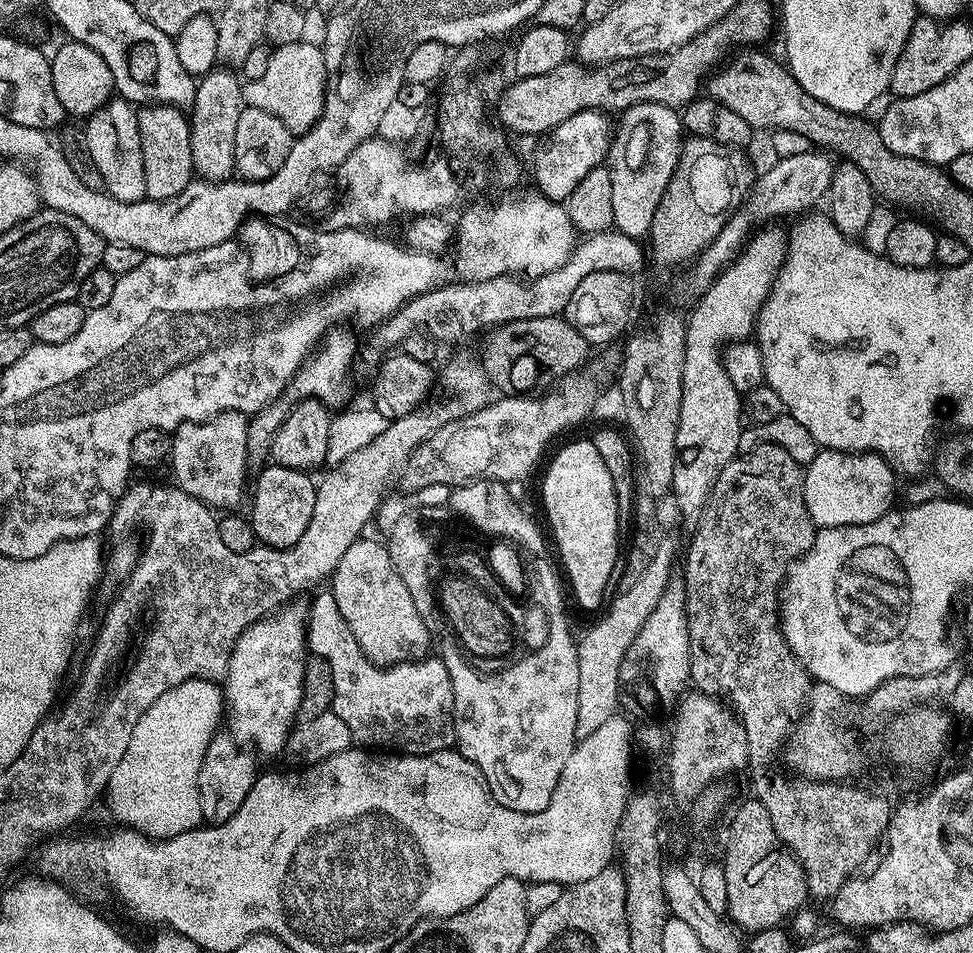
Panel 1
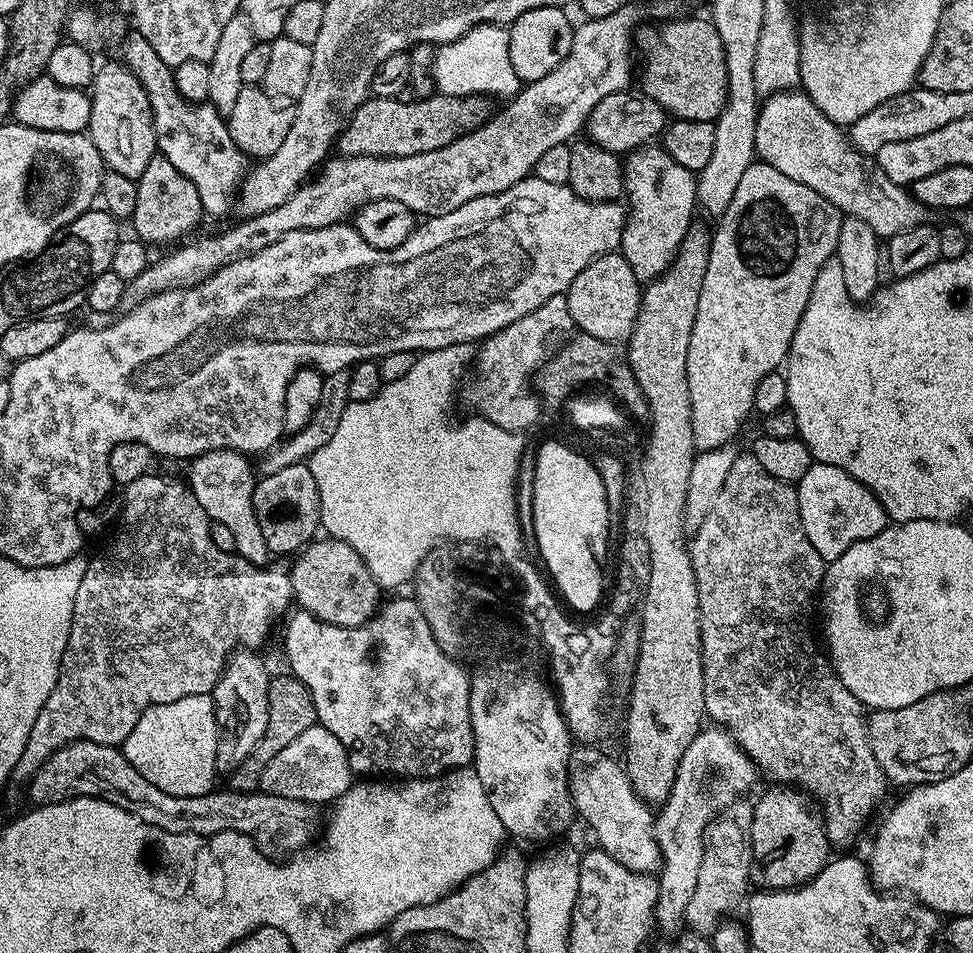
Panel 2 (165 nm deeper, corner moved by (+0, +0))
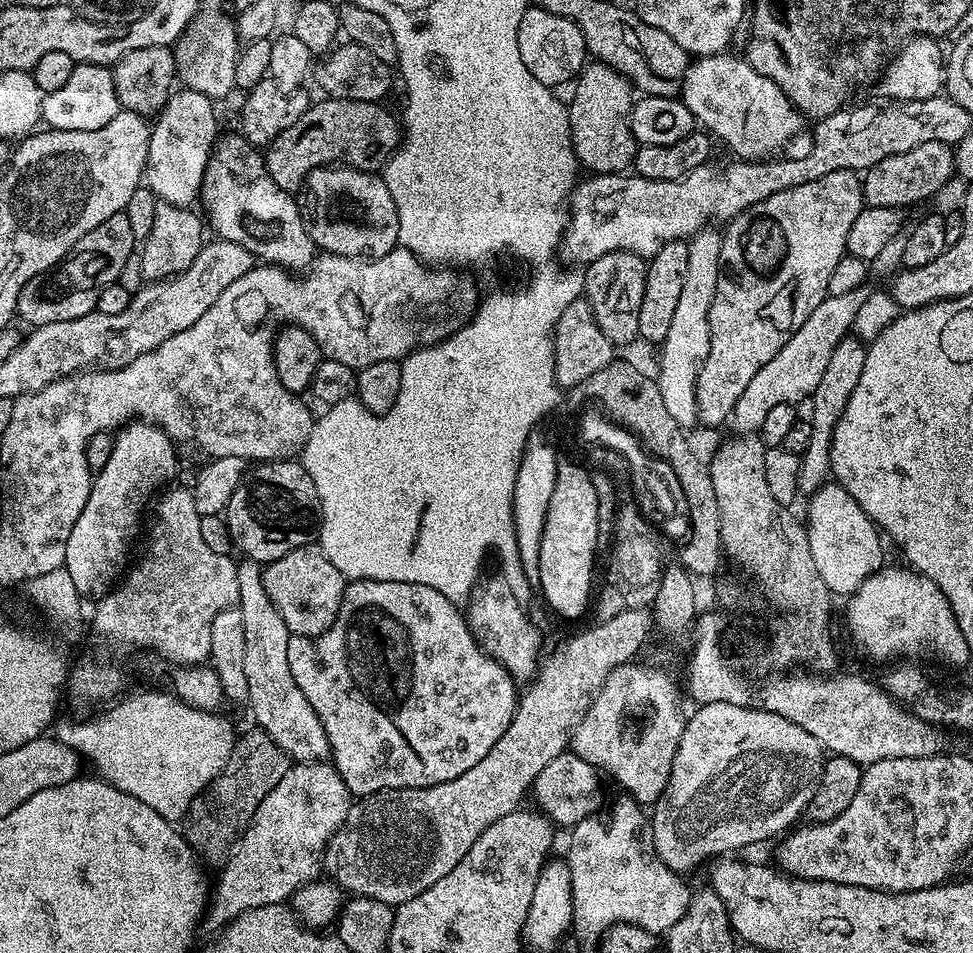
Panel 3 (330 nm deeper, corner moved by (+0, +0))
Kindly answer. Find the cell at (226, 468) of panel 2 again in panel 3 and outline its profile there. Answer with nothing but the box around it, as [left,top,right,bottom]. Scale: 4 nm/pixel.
[237,559,330,763]

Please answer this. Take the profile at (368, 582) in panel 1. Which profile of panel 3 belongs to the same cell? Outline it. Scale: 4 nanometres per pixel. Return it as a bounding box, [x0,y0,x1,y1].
[262,543,346,636]

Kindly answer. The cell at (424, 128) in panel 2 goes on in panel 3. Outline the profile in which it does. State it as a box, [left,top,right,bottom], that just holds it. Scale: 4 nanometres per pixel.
[264,98,402,194]

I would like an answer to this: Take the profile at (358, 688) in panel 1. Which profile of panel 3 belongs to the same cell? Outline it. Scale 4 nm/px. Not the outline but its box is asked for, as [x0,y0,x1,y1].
[287,580,518,797]

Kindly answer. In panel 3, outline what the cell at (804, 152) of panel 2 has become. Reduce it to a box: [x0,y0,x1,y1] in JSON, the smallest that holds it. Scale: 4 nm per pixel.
[682,54,806,160]

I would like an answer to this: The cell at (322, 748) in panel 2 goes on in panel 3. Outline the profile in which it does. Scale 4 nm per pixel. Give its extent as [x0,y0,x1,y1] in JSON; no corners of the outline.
[202,762,353,930]

